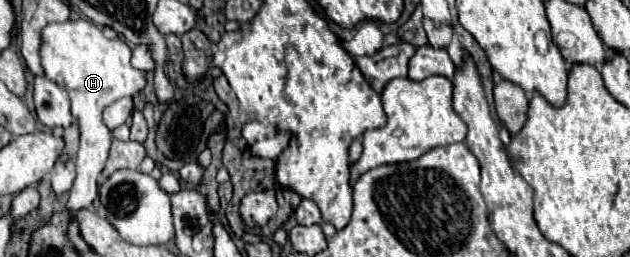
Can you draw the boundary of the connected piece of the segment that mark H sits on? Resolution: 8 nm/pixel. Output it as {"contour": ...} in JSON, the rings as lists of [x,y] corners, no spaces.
{"contour":[[[74,19],[64,23],[50,23],[42,31],[40,57],[44,67],[44,77],[54,81],[58,87],[66,89],[72,115],[80,127],[80,147],[76,155],[76,179],[70,189],[68,209],[84,209],[98,197],[98,175],[108,159],[112,133],[102,127],[102,111],[120,97],[136,97],[146,83],[146,75],[130,65],[130,47],[122,39],[106,39],[102,29],[92,21]]]}

